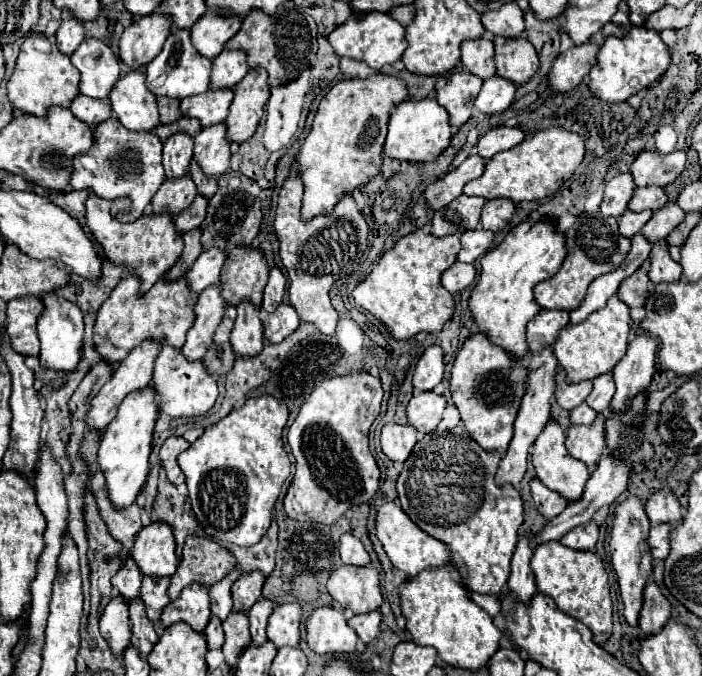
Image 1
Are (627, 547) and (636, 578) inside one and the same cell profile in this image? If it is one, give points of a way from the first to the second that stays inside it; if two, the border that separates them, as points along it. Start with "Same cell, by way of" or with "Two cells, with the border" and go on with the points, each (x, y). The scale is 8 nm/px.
Same cell, by way of (631, 562)

